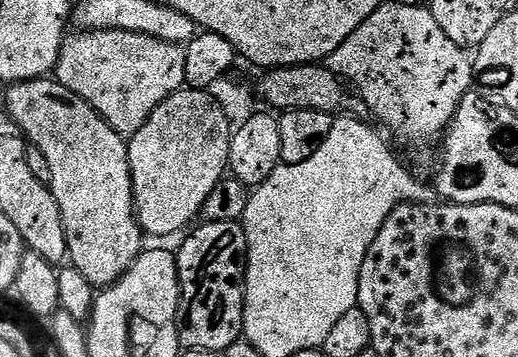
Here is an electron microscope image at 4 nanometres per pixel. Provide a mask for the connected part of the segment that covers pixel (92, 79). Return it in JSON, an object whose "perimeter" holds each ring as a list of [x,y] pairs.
{"perimeter":[[[75,31],[63,42],[53,77],[88,101],[113,131],[129,139],[145,127],[149,115],[153,115],[163,100],[184,88],[185,48],[133,31]]]}

